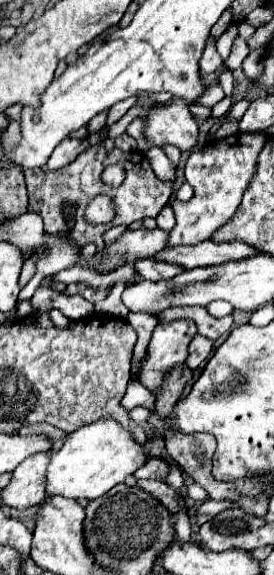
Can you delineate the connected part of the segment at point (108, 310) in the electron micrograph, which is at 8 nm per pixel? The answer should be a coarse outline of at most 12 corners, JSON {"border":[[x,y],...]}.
{"border":[[118,283],[104,301],[94,305],[98,315],[126,319],[122,303],[124,283]]}

